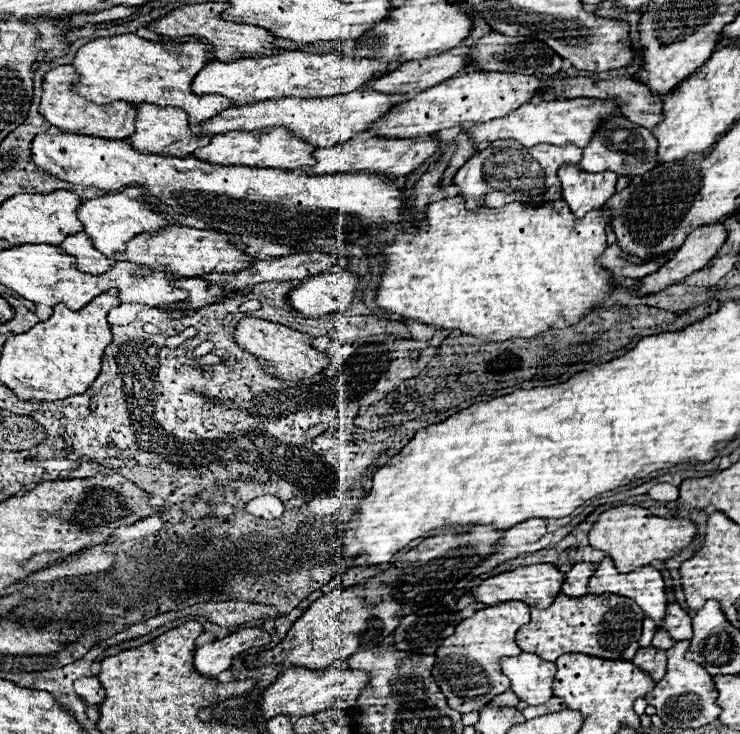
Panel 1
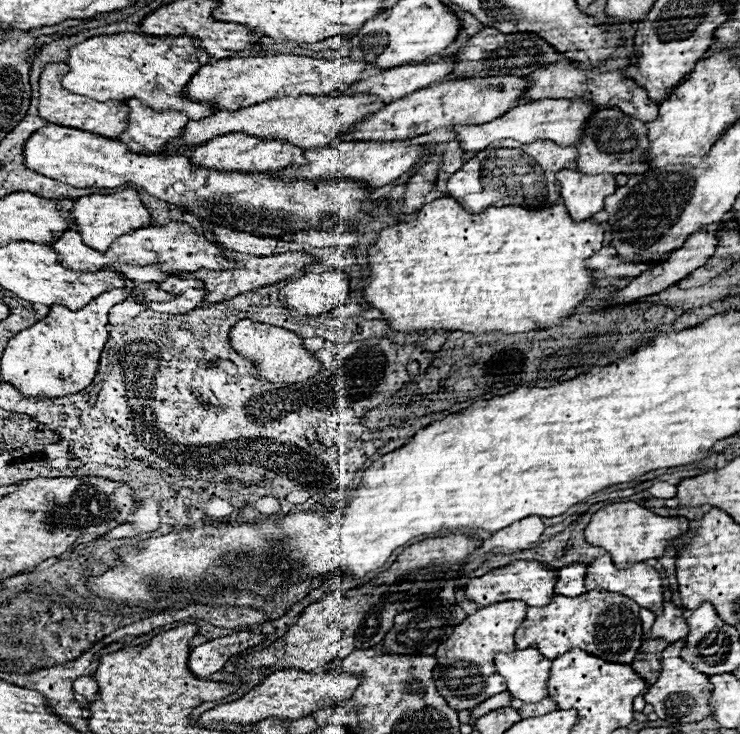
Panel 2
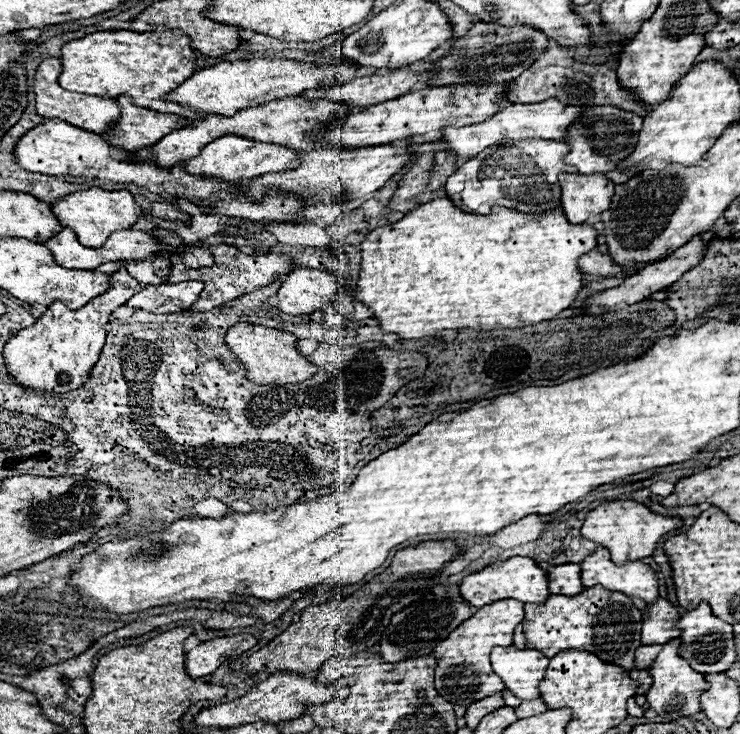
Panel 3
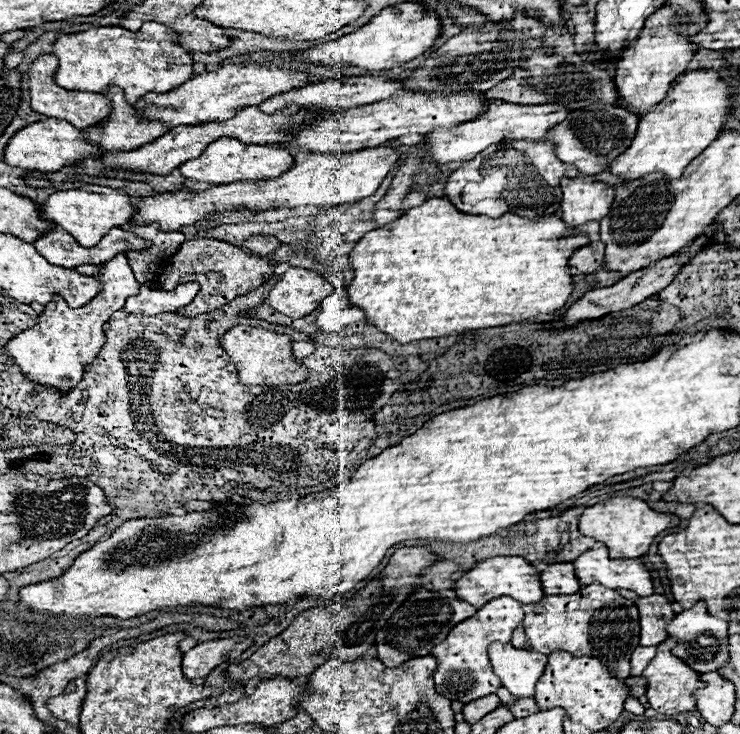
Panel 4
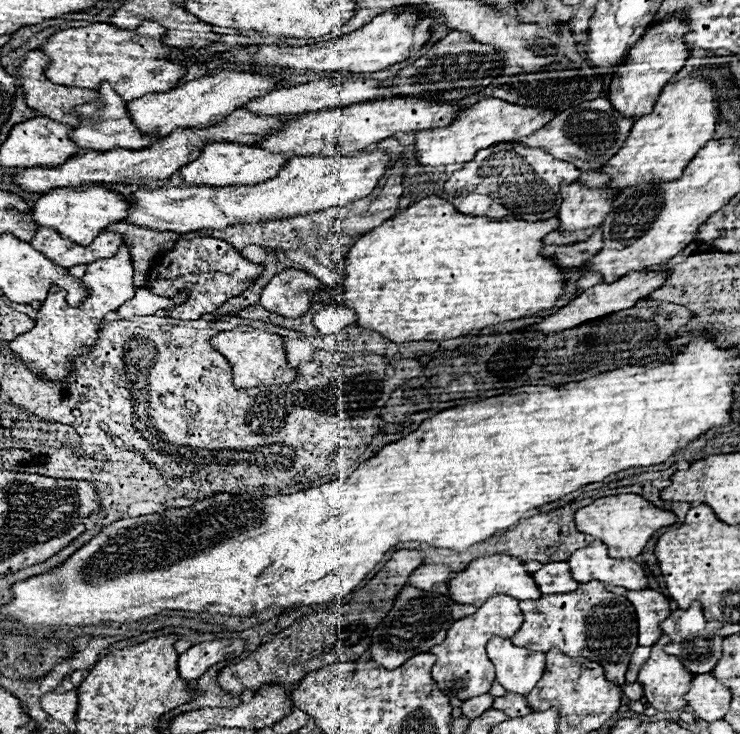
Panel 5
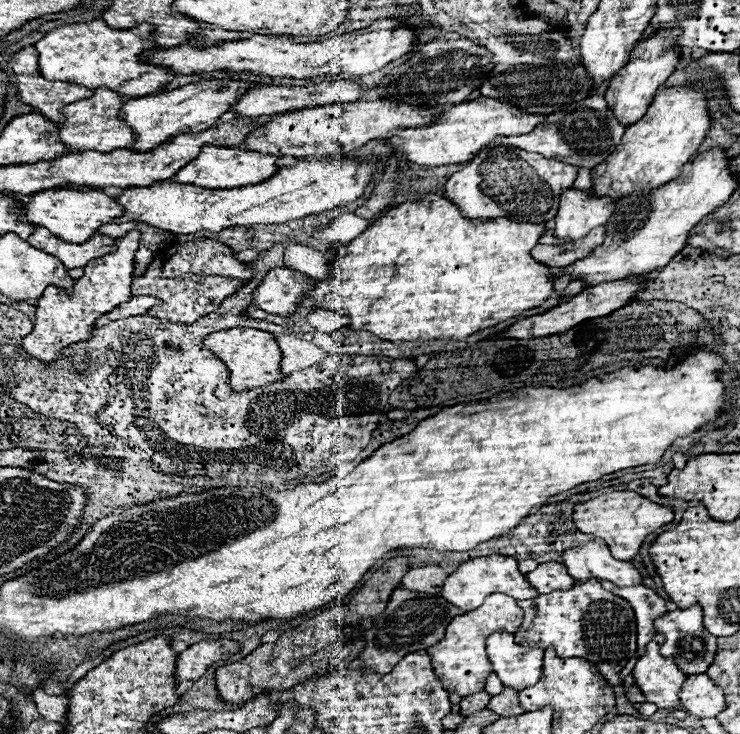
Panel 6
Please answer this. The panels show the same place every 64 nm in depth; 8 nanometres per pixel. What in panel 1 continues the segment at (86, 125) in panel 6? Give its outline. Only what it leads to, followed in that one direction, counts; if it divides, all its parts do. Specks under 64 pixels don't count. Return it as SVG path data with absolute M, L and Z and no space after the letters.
M136 104L136 130L134 136L126 138L130 146L138 152L154 152L154 154L166 154L166 156L190 156L196 148L206 146L210 138L194 136L188 128L188 116L180 108L156 108L152 104Z

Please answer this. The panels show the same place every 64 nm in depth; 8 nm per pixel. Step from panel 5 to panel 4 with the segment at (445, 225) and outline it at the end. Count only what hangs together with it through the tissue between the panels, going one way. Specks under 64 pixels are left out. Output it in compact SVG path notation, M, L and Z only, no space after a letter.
M428 198L424 204L406 210L398 220L384 224L382 228L370 230L362 240L356 242L354 250L350 252L350 266L354 272L354 278L348 286L348 302L352 306L358 306L366 314L366 322L376 326L380 332L390 334L396 342L408 344L416 340L428 340L428 338L444 338L444 336L456 336L464 334L466 330L482 330L482 328L496 328L496 326L506 326L518 320L528 320L536 318L540 314L550 314L558 308L562 308L572 292L572 280L566 280L562 272L568 272L568 256L572 256L574 250L582 248L590 240L582 234L572 234L572 228L566 228L564 222L558 216L542 218L542 220L522 220L520 216L514 214L504 214L502 218L490 218L490 216L472 216L456 210L448 200L442 198Z

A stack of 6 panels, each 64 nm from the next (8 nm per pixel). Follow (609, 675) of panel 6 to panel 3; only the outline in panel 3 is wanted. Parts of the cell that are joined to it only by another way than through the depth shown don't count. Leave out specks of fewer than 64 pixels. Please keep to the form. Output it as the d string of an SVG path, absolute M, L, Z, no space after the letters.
M596 586L586 588L576 596L552 594L542 604L524 604L524 612L522 630L514 630L514 648L534 648L548 658L564 650L584 650L606 664L632 670L634 650L640 646L642 616L626 594Z

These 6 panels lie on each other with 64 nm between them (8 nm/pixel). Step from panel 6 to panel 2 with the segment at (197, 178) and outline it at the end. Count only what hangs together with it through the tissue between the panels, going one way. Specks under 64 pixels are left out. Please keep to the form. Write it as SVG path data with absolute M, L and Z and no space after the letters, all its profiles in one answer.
M224 134L218 138L208 140L204 146L198 146L194 154L190 156L190 162L200 168L208 170L218 170L218 172L272 172L272 170L282 170L290 166L304 166L304 150L294 148L292 144L286 142L274 142L274 140L262 140L256 136L246 136L246 134Z

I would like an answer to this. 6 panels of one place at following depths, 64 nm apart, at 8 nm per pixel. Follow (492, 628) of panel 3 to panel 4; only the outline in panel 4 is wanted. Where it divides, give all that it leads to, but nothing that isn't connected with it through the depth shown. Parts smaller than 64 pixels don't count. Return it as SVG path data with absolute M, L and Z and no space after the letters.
M500 596L484 604L472 618L456 624L446 640L432 648L432 654L438 660L438 668L434 670L436 690L446 696L448 700L470 702L488 694L494 694L502 684L498 684L498 676L494 676L490 660L488 660L488 646L492 642L510 642L514 628L524 620L524 612L520 602L510 596Z

